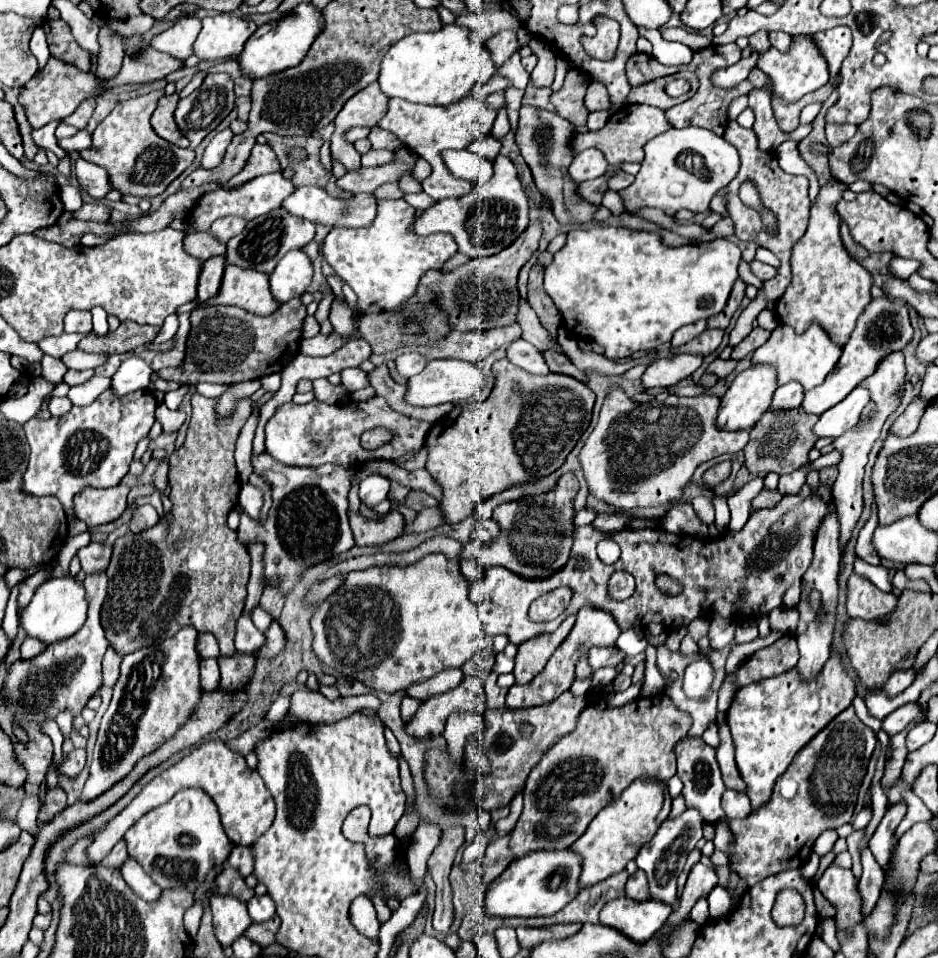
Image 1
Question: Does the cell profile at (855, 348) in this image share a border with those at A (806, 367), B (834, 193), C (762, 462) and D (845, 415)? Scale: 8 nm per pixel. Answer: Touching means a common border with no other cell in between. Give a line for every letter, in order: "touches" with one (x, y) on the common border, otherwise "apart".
A: touches (827, 373)
B: touches (857, 321)
C: touches (808, 413)
D: touches (839, 401)

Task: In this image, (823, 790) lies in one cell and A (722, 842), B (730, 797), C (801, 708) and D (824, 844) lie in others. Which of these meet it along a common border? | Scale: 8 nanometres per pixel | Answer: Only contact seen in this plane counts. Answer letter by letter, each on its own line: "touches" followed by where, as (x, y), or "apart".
A: touches (733, 836)
B: touches (740, 818)
C: touches (796, 754)
D: touches (819, 835)

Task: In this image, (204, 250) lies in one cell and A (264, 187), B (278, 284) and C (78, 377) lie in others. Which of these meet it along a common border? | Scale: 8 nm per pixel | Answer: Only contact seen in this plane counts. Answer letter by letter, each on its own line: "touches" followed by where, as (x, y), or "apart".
A: touches (197, 231)
B: apart
C: apart

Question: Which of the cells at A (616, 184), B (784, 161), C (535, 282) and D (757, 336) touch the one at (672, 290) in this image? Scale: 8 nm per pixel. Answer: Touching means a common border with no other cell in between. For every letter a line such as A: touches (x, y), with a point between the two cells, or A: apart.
A: apart
B: apart
C: touches (550, 297)
D: apart

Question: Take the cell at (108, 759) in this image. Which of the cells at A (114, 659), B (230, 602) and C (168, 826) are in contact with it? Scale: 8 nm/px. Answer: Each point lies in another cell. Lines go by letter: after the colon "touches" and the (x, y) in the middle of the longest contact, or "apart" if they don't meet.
A: touches (119, 671)
B: touches (177, 631)
C: apart

